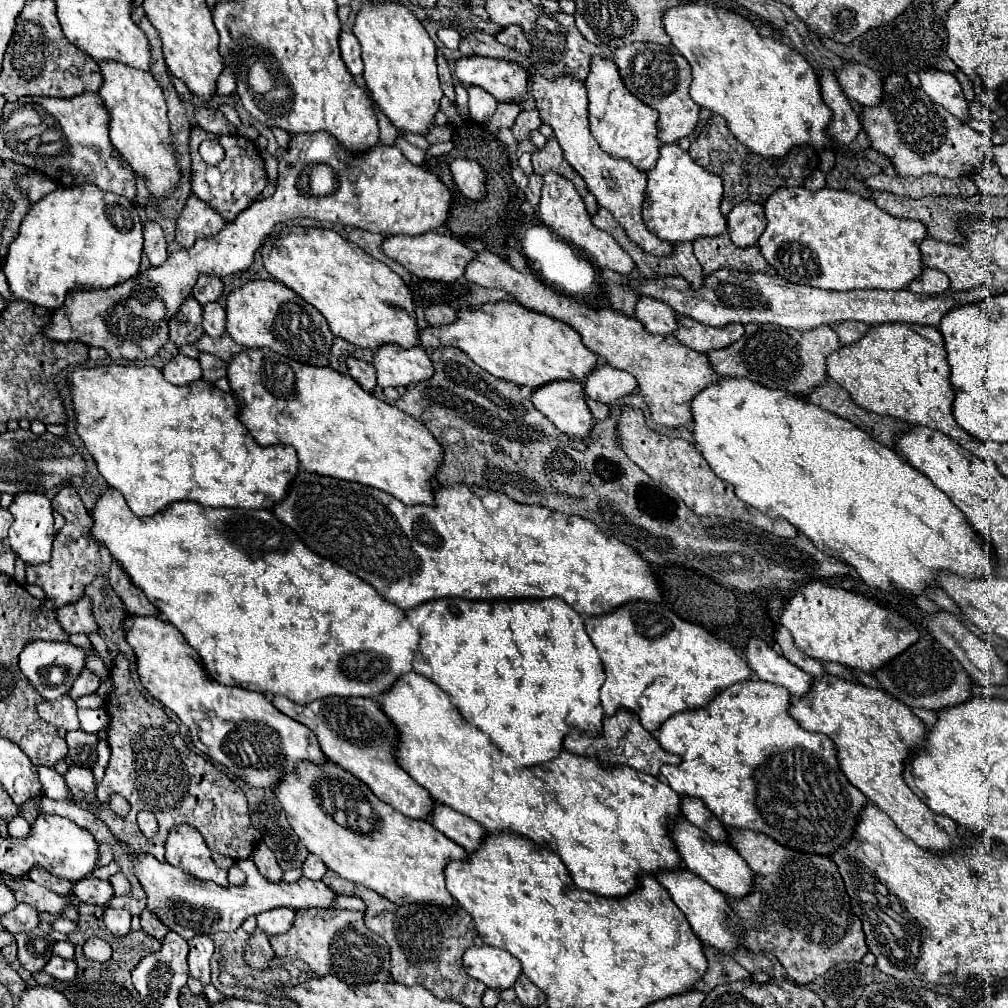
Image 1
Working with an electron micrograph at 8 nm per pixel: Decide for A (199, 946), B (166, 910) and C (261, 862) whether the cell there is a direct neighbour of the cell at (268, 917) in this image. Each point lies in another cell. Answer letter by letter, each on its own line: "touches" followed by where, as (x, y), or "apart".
A: apart
B: touches (277, 907)
C: apart

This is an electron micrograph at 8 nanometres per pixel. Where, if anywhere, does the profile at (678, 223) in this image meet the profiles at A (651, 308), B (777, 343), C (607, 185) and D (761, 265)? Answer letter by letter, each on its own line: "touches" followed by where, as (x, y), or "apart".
A: apart
B: apart
C: touches (642, 218)
D: touches (708, 235)

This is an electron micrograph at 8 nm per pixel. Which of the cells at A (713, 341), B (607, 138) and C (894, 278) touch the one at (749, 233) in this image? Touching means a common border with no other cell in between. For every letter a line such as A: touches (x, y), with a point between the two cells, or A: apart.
A: apart
B: apart
C: touches (765, 225)

